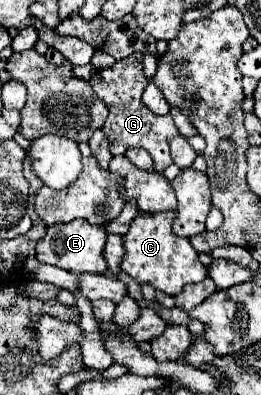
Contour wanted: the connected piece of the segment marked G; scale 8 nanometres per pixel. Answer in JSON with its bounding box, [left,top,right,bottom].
[90,53,178,171]

